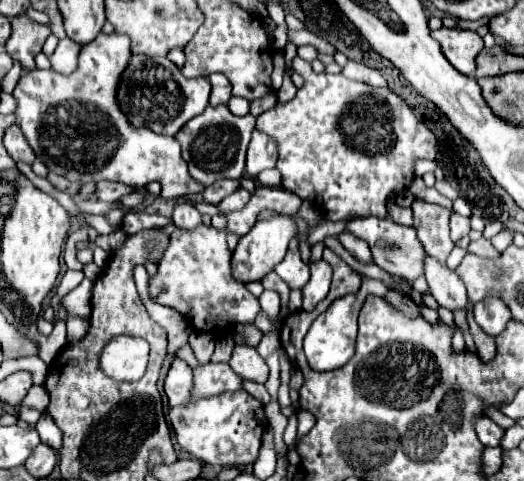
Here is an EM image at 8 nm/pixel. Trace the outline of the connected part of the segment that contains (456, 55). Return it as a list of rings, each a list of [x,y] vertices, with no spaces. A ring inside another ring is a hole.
[[[442,27],[432,31],[432,37],[442,45],[442,53],[460,73],[474,75],[476,55],[484,49],[484,41],[476,31]]]

